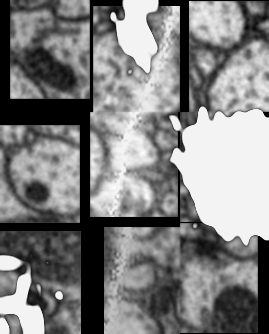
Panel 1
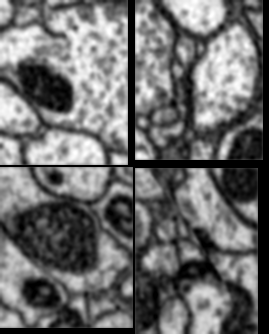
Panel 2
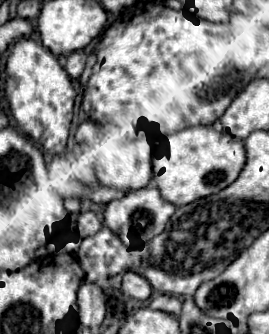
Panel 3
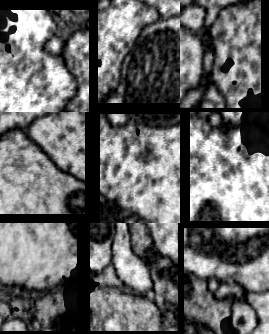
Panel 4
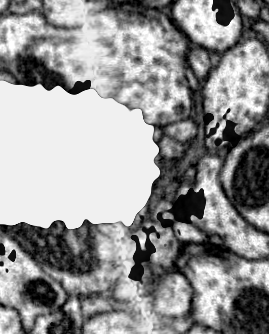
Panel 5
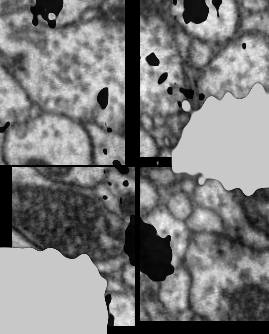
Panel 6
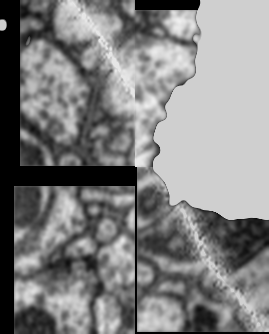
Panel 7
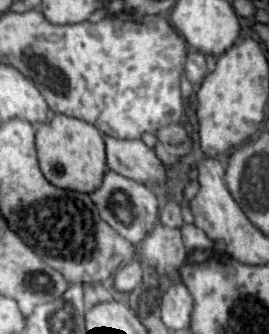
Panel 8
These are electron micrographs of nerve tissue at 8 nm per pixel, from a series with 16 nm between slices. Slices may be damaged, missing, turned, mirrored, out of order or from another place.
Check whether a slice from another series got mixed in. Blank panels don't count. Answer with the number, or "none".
4

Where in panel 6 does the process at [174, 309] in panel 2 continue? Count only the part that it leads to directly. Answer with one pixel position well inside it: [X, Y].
[173, 292]

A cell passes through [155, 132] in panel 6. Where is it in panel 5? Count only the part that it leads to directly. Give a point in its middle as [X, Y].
[170, 149]

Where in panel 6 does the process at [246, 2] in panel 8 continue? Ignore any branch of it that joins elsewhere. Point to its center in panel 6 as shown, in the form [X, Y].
[253, 3]

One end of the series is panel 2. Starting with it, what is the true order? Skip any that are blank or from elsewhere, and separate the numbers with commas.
2, 8, 5, 1, 3, 7, 6

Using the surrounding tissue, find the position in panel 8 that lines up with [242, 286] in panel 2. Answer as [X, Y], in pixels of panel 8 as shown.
[262, 297]

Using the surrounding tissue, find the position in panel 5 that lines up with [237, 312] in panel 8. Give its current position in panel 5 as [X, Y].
[243, 305]

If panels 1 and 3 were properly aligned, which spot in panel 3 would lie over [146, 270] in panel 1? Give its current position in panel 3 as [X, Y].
[129, 278]

